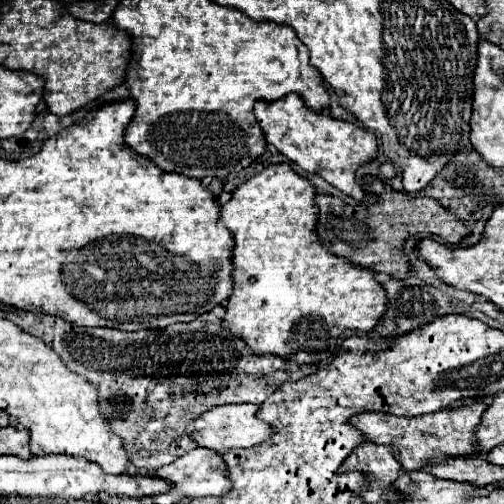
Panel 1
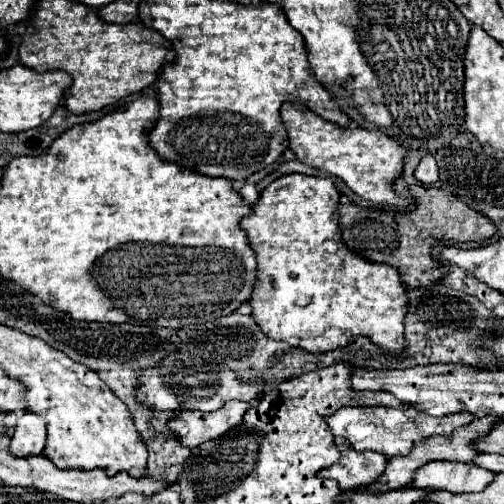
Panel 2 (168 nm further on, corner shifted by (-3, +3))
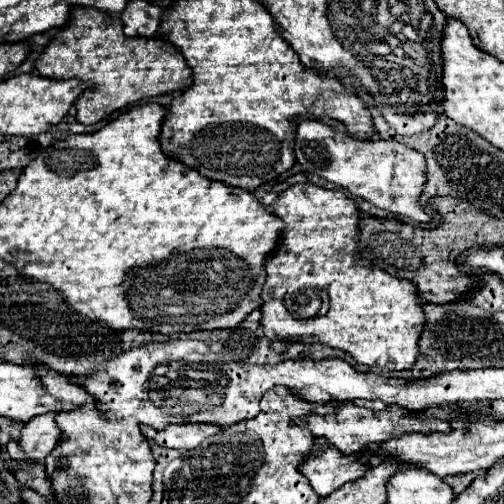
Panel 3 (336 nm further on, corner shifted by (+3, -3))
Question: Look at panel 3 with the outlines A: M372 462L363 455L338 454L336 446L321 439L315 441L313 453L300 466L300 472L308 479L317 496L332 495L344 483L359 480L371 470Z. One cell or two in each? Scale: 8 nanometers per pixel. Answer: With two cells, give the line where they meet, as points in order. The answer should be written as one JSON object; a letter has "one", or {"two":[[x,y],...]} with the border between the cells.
{"A":"one"}

